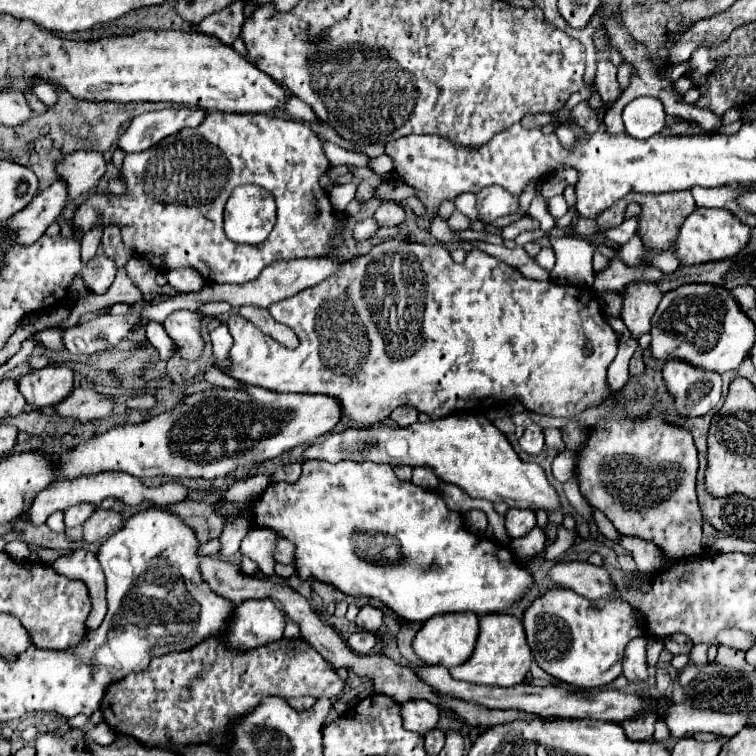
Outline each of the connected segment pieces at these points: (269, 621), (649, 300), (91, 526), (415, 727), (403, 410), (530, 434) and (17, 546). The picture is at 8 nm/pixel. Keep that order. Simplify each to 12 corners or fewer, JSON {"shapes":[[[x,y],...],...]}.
{"shapes":[[[244,600],[226,648],[244,652],[280,640],[286,616],[274,600]],[[638,280],[622,292],[620,318],[634,338],[650,330],[662,292]],[[96,508],[82,538],[92,544],[122,526],[120,512]],[[426,700],[402,706],[404,728],[424,736],[438,726],[440,710]],[[400,406],[390,414],[403,428],[417,422],[418,410]],[[530,426],[518,440],[528,454],[540,454],[544,434],[540,426]],[[8,542],[6,552],[14,562],[26,562],[30,546],[26,542]]]}

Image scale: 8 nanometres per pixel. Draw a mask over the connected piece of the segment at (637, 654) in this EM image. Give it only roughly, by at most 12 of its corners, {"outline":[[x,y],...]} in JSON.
{"outline":[[634,638],[624,652],[628,682],[646,682],[646,638]]}

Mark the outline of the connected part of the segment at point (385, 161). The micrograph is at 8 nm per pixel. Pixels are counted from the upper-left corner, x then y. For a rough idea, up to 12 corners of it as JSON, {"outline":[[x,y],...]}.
{"outline":[[386,154],[370,158],[368,168],[388,174],[392,160]]}

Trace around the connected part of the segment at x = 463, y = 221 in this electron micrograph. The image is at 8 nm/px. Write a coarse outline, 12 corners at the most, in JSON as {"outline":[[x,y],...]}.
{"outline":[[454,212],[448,220],[452,230],[470,230],[472,222]]}

